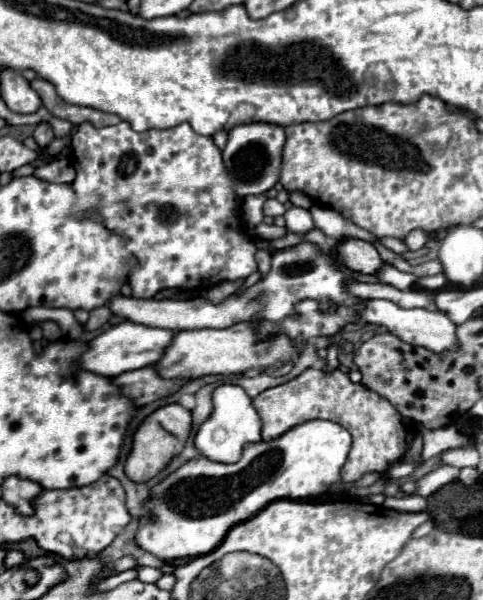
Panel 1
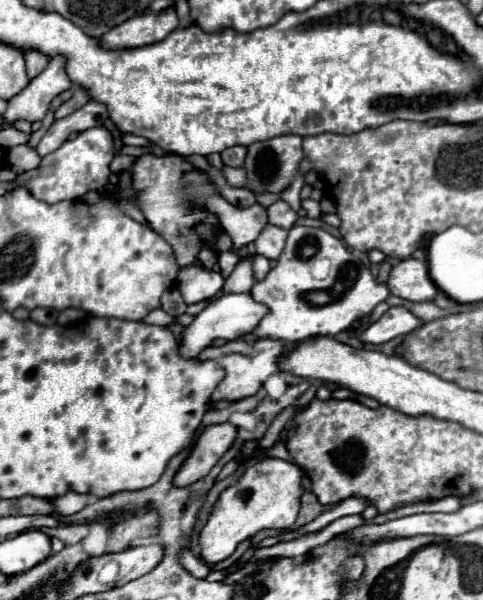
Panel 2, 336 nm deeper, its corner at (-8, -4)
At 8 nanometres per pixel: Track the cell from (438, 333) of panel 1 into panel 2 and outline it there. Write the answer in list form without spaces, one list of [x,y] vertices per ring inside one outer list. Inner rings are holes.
[[[295,226],[289,230],[277,266],[269,270],[265,280],[253,284],[251,296],[269,308],[269,314],[253,330],[257,338],[299,342],[311,336],[335,336],[351,328],[355,320],[367,318],[377,304],[385,302],[389,290],[375,282],[361,258],[349,252],[339,238],[321,228]]]

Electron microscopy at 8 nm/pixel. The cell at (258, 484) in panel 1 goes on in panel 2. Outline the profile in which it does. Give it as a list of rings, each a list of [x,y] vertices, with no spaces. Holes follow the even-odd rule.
[[[263,458],[255,464],[249,464],[243,476],[219,494],[205,526],[199,532],[199,558],[205,564],[215,566],[229,558],[243,540],[249,540],[259,530],[291,528],[305,494],[303,480],[307,480],[307,472],[295,462],[287,462],[281,458]]]

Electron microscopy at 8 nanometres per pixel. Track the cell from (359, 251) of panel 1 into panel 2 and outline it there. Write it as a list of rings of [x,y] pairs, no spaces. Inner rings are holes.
[[[415,258],[401,260],[397,266],[393,266],[387,288],[393,296],[411,300],[411,302],[425,302],[433,300],[435,294],[439,292],[435,282],[431,282],[427,264]]]

